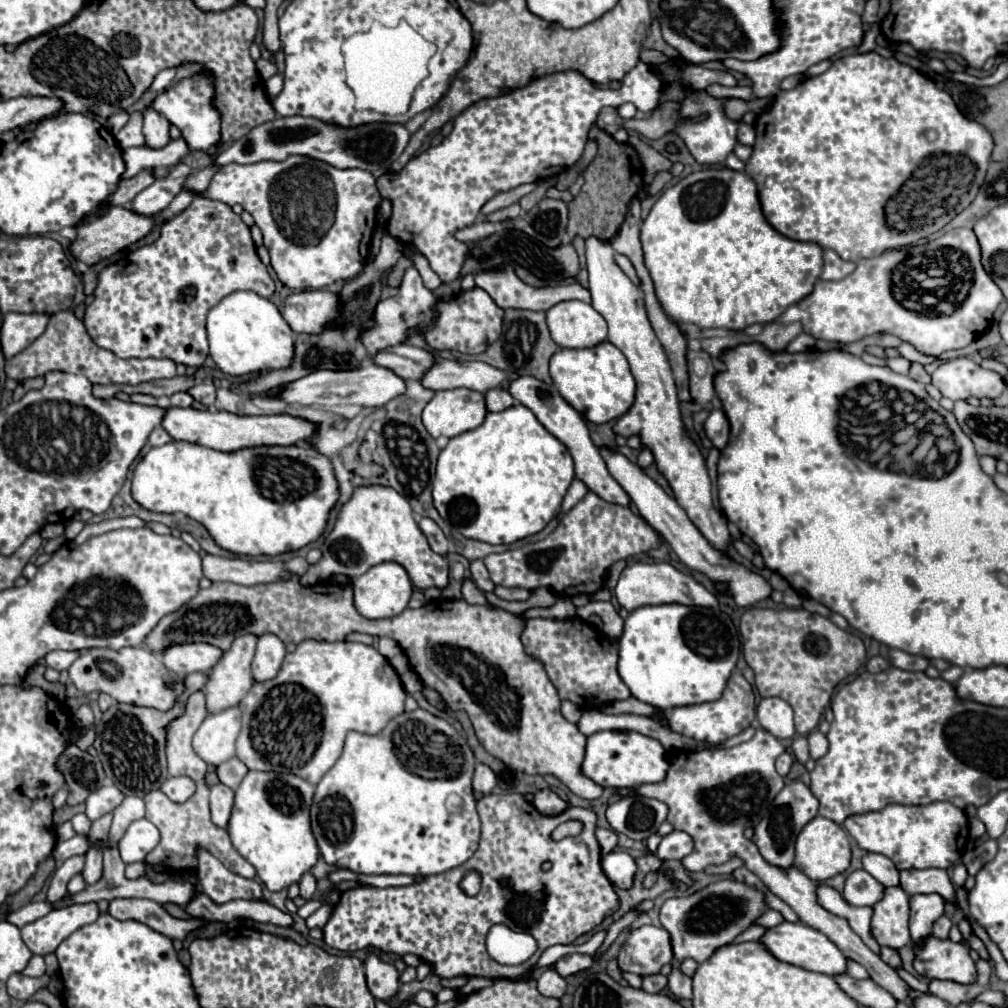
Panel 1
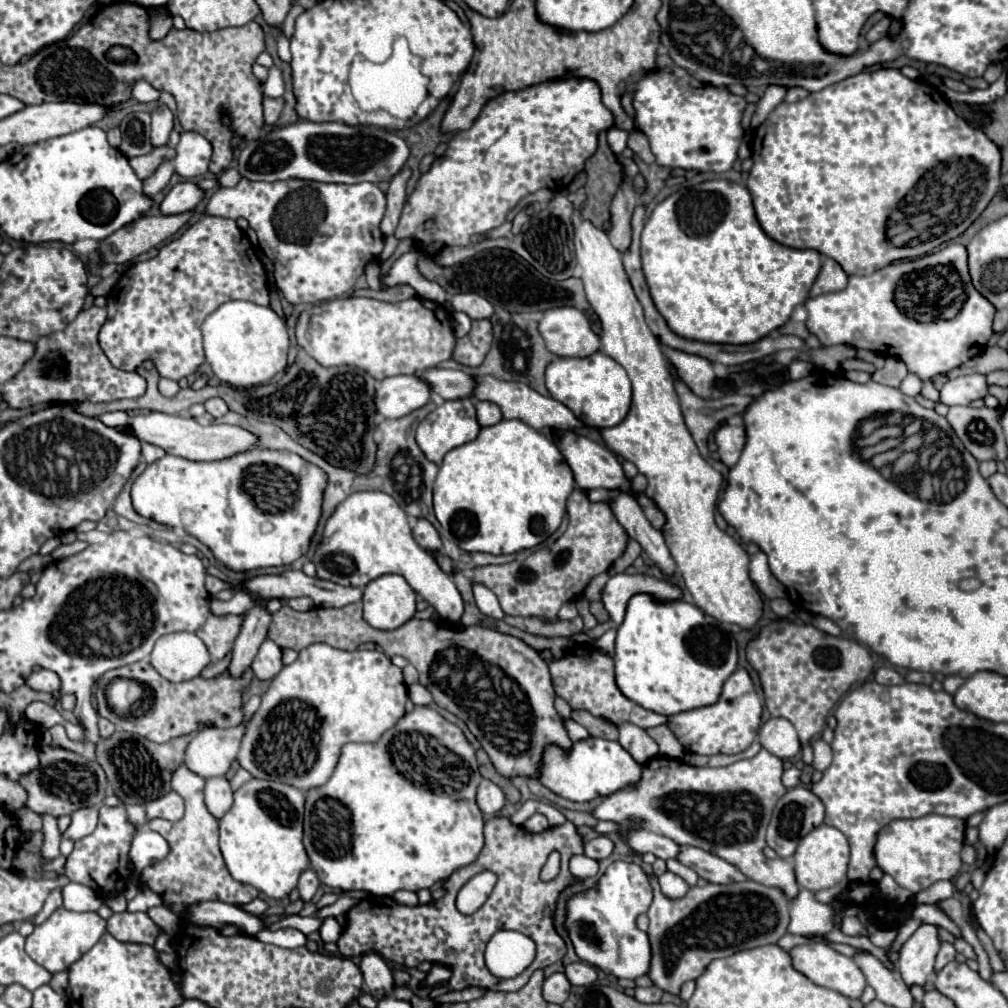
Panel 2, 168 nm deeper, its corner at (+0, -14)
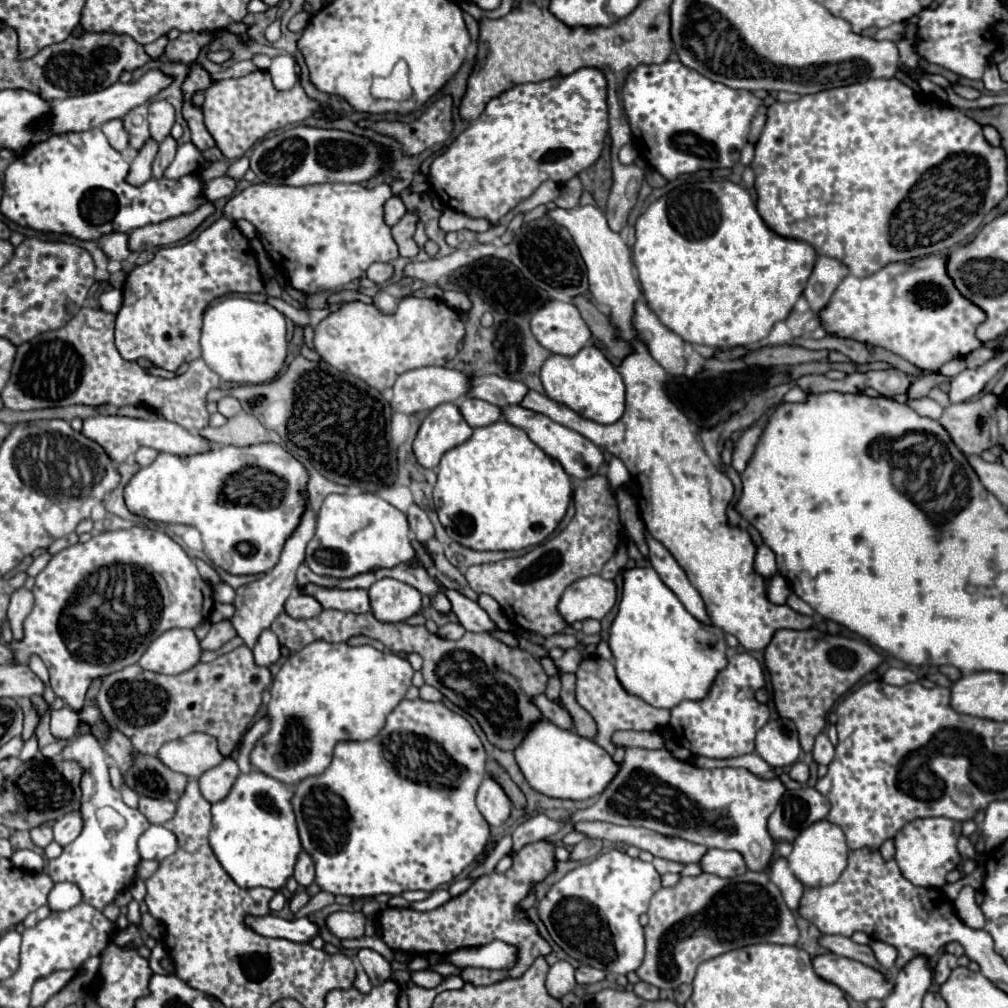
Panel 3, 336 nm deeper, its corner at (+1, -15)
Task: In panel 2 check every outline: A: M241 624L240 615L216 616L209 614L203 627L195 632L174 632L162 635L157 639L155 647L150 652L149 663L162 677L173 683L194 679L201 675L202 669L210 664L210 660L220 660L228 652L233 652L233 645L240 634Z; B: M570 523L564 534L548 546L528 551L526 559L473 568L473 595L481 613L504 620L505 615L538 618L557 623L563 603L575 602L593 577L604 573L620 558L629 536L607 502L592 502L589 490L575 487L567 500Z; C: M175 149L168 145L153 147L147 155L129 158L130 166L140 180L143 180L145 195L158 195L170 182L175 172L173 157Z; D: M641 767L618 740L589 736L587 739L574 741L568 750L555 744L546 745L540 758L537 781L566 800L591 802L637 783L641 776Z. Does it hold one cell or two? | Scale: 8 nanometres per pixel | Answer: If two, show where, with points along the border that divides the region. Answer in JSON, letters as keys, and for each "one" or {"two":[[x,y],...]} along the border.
{"A":{"two":[[195,631],[206,647],[211,659]]},"B":{"two":[[473,584],[484,584],[497,598],[505,614]]},"C":{"two":[[172,160],[165,159],[151,175],[143,180]]},"D":"one"}

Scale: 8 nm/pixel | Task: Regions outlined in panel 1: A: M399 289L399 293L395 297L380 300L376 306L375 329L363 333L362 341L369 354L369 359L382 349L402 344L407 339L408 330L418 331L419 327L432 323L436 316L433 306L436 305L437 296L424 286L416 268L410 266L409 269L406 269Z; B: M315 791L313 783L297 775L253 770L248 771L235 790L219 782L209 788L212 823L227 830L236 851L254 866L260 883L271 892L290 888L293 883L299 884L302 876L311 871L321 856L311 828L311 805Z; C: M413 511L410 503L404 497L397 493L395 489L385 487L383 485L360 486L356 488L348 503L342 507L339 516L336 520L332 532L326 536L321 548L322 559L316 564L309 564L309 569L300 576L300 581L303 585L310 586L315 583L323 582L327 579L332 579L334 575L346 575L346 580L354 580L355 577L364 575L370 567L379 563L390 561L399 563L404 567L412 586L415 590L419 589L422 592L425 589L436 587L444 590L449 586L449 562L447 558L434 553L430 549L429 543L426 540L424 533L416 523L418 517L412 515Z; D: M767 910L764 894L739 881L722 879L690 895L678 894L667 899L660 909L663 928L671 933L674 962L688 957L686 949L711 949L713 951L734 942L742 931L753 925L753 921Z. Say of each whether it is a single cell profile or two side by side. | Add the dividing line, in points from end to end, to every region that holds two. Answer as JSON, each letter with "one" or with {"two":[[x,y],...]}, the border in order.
{"A":"one","B":{"two":[[235,790],[231,810],[227,830]]},"C":"one","D":"one"}

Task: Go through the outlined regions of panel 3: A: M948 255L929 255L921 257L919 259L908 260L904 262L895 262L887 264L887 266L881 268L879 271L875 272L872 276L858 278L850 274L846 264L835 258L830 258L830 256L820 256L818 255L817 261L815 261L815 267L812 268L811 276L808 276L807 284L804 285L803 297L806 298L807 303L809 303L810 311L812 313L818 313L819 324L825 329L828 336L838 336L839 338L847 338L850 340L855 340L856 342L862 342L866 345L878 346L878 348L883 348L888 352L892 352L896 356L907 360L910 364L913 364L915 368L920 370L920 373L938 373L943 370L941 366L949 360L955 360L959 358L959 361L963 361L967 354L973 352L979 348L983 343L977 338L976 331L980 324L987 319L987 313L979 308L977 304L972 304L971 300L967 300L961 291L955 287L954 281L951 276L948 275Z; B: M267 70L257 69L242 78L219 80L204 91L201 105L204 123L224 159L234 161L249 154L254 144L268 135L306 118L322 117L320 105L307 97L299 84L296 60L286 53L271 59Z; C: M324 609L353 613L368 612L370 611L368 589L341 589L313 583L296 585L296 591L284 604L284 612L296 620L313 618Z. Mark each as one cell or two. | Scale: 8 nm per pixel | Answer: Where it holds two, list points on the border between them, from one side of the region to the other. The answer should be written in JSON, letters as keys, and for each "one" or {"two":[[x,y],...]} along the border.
{"A":{"two":[[849,272],[832,292],[818,312]]},"B":{"two":[[266,70],[272,84],[277,89],[284,90],[298,83]]},"C":{"two":[[295,592],[310,595],[323,609]]}}

